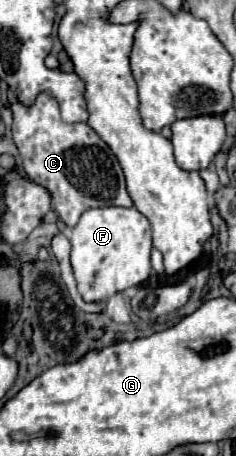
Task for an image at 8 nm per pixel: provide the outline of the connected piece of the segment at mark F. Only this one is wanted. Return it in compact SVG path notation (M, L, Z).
M135 207L87 209L71 229L71 267L85 301L105 301L117 291L143 283L151 273L151 225Z

